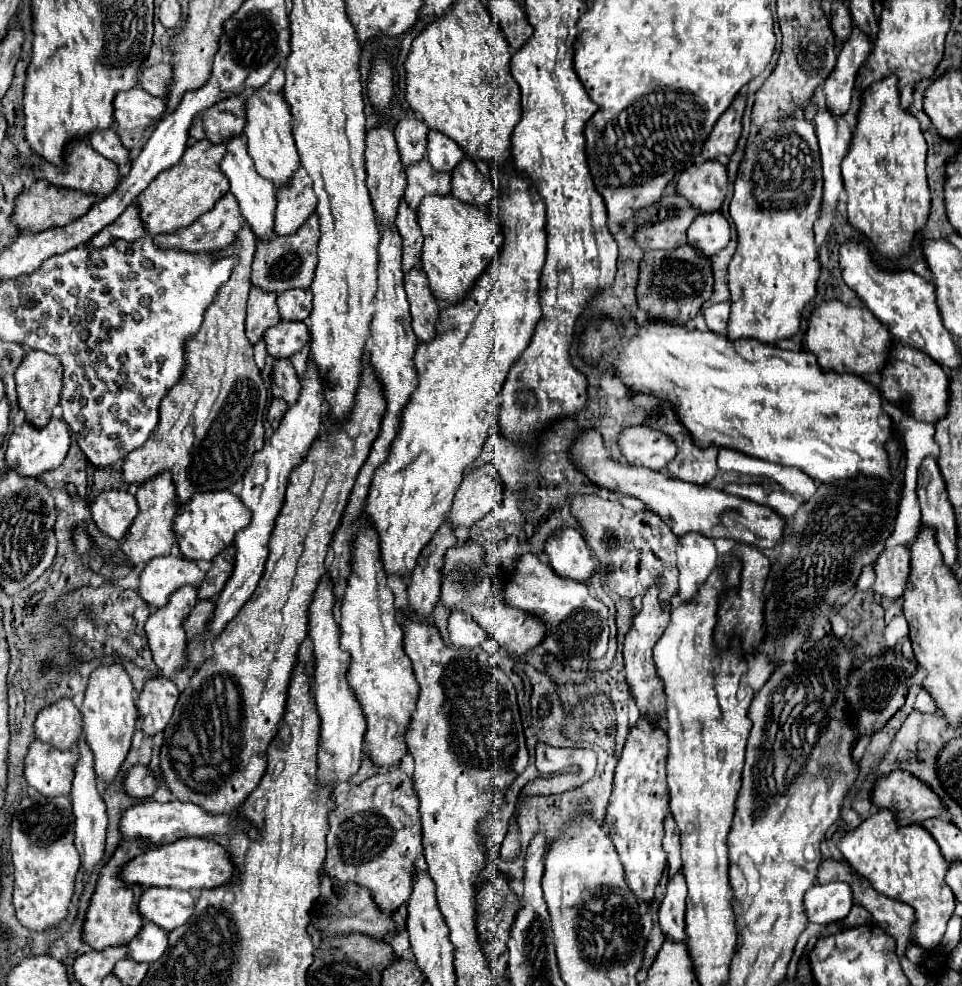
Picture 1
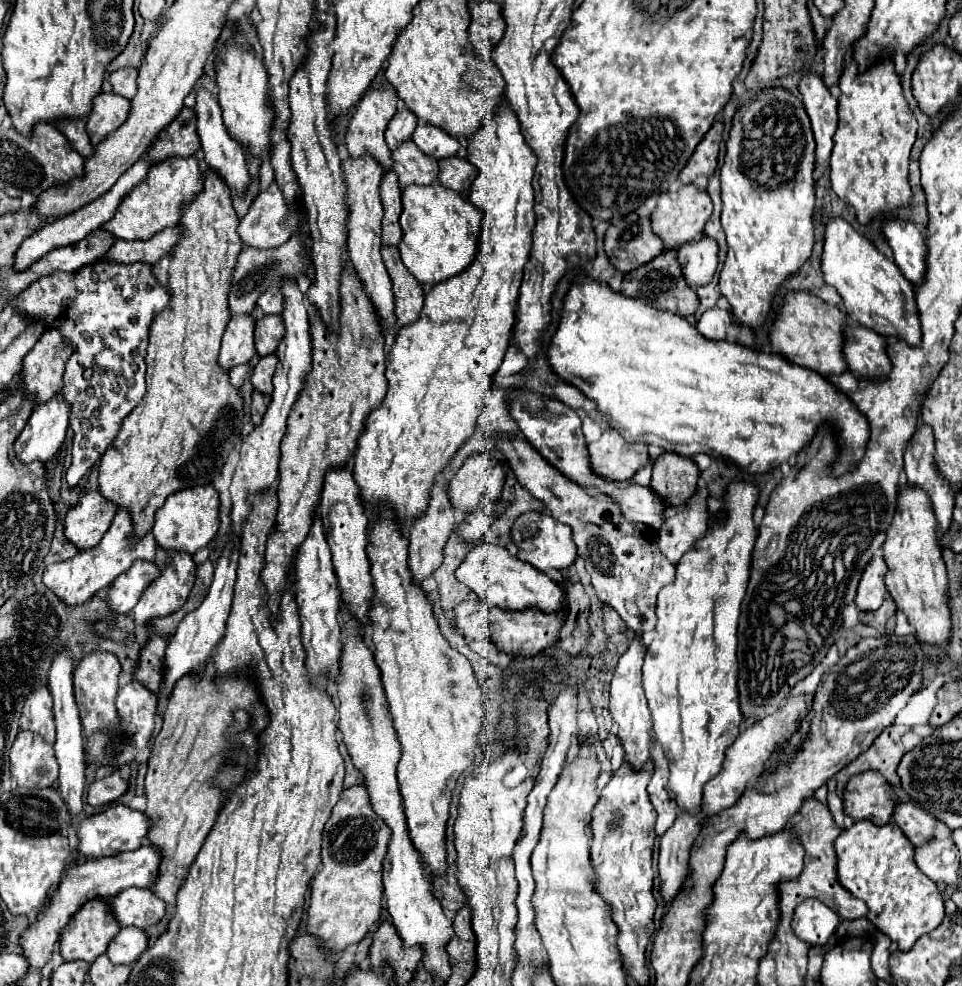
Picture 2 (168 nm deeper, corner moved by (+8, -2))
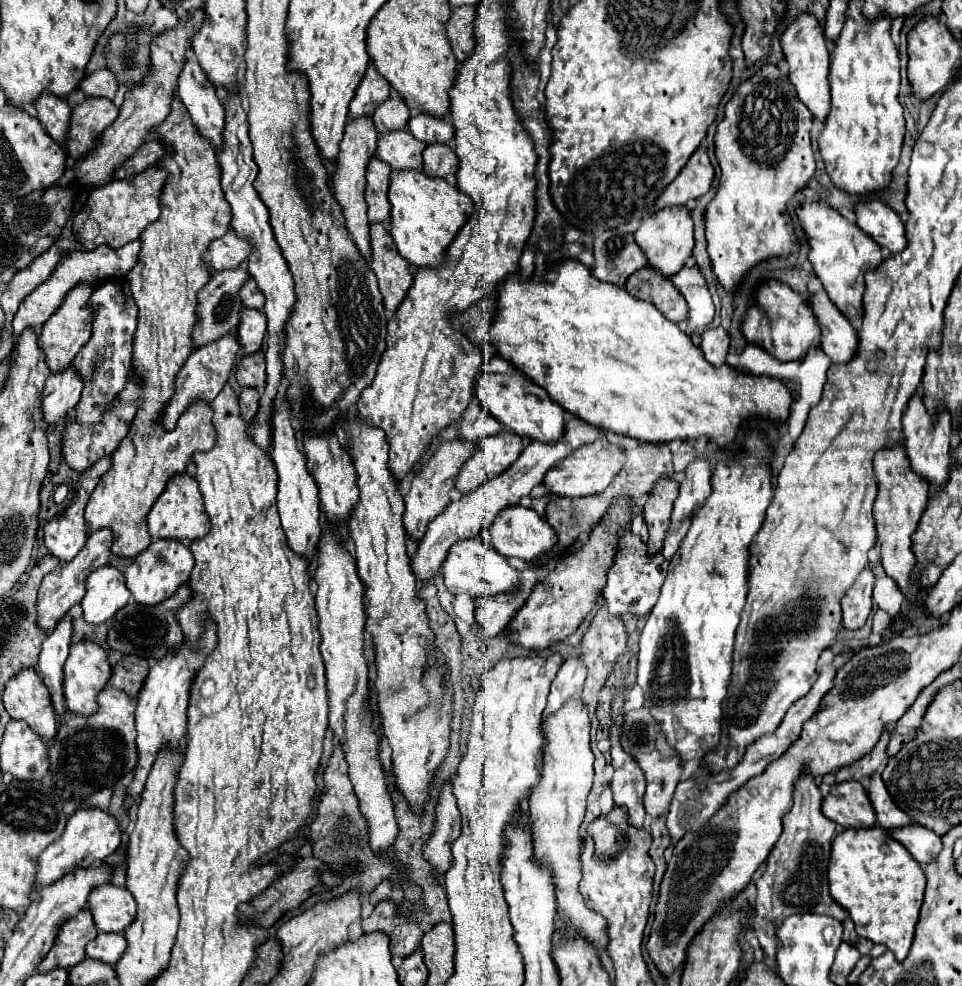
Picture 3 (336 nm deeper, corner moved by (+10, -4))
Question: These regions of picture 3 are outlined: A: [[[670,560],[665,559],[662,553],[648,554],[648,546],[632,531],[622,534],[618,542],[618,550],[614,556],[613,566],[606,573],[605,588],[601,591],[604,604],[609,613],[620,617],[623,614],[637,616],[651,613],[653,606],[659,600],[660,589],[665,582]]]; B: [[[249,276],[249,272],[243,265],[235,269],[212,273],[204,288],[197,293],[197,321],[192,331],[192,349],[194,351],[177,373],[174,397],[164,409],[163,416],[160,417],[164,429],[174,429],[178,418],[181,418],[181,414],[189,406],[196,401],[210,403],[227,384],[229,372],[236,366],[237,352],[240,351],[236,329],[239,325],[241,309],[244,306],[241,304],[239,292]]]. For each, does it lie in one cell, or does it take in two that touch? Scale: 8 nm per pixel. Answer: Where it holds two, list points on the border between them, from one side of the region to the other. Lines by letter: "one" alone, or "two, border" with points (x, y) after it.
A: one
B: two, border (235, 334), (224, 334), (211, 342), (202, 344), (194, 350)

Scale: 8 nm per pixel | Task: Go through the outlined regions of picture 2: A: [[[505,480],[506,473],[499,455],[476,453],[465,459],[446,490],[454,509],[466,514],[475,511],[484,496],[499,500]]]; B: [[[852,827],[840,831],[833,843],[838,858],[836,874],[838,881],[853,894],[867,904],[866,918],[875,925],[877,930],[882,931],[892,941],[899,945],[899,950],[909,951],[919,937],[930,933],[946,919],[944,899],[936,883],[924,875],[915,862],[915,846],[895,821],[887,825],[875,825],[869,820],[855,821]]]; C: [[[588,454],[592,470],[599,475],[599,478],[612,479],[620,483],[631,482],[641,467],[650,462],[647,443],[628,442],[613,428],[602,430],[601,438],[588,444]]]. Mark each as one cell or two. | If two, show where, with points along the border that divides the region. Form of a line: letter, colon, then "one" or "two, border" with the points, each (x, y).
A: one
B: one
C: one

